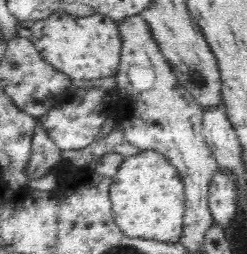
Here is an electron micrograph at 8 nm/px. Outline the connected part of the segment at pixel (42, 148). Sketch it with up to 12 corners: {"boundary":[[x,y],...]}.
{"boundary":[[38,121],[33,133],[28,178],[51,174],[62,150]]}

